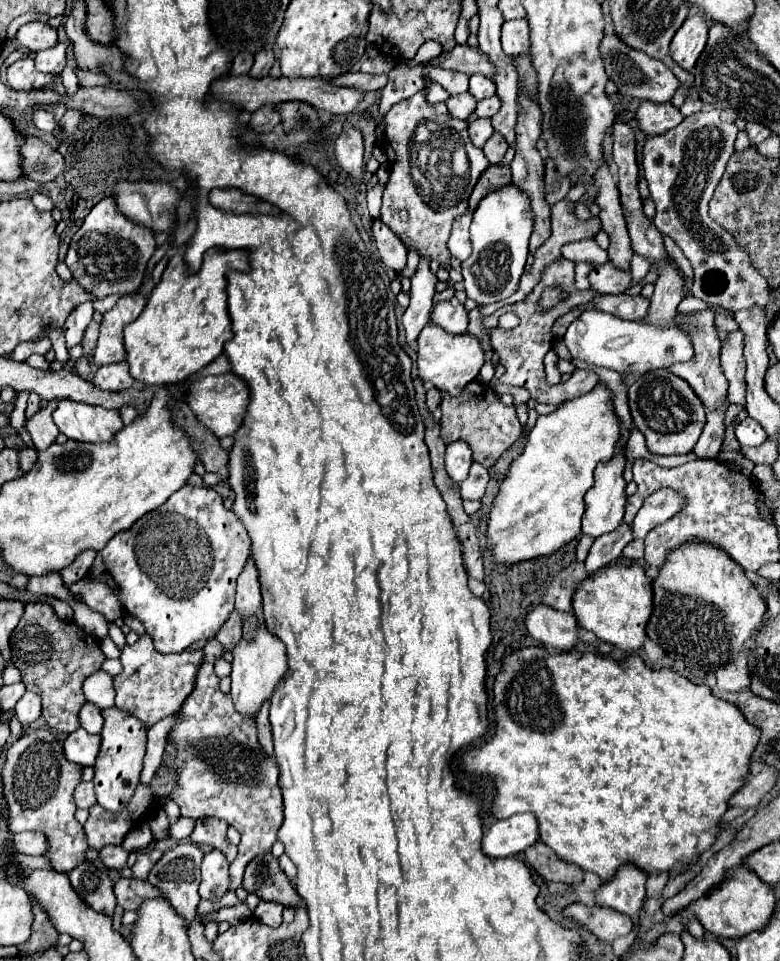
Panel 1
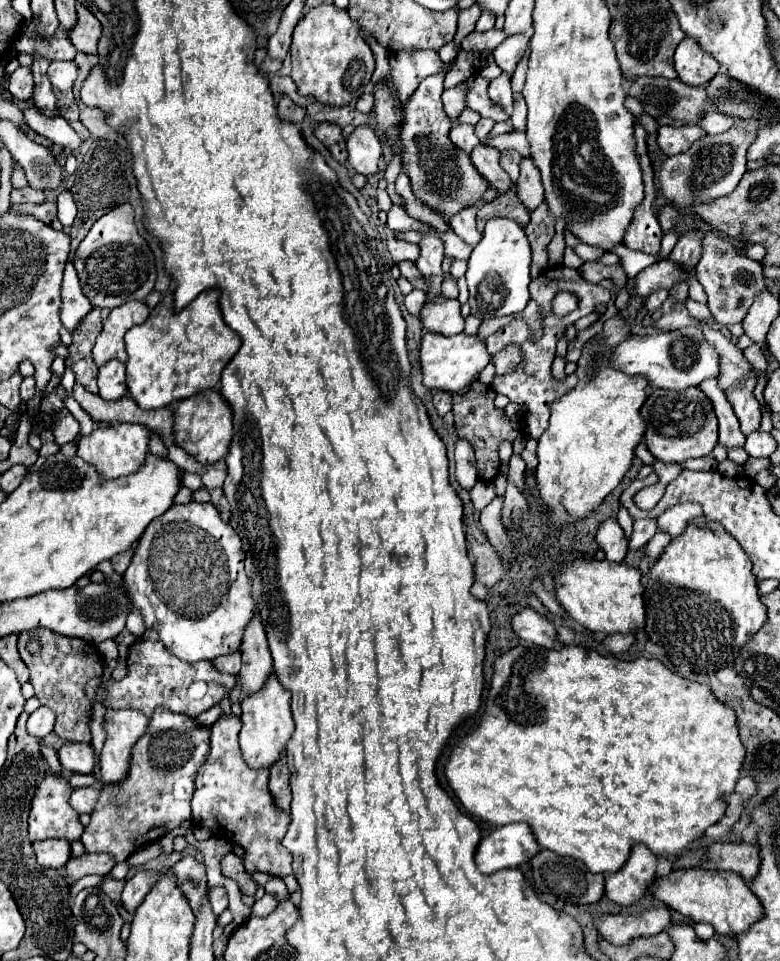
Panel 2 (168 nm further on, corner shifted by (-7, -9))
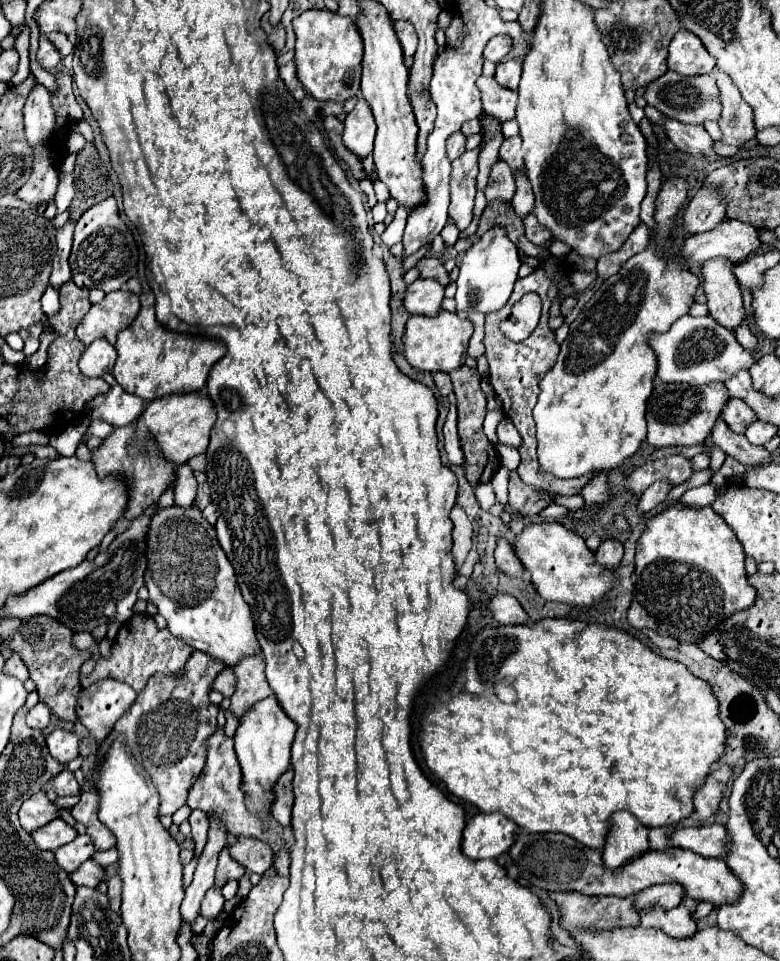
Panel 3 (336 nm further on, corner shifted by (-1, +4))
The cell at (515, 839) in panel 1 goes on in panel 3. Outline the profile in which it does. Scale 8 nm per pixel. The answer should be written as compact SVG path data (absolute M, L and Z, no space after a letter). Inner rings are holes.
M480 813L468 821L462 833L462 853L476 861L496 859L512 847L516 833L516 823L506 815Z

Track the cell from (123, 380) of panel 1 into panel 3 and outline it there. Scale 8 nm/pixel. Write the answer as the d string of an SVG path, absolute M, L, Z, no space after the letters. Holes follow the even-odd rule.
M96 339L80 357L80 371L84 371L86 377L102 377L104 373L112 373L114 361L116 349L106 339Z

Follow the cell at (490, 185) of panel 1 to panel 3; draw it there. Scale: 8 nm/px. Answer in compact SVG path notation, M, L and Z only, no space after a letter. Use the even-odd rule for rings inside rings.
M488 201L486 209L482 211L480 215L480 221L478 221L478 231L476 235L482 235L484 231L488 231L492 225L502 225L506 227L508 231L508 237L518 245L518 249L522 249L526 255L530 257L544 257L548 251L542 249L542 247L536 247L532 245L526 235L524 235L524 225L522 225L522 219L516 215L514 207L510 203L504 203L504 201Z

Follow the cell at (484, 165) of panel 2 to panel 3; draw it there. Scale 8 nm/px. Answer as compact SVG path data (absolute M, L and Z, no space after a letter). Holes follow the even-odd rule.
M496 161L490 169L490 179L484 189L486 199L504 199L510 201L514 195L514 179L512 179L512 169L504 161Z

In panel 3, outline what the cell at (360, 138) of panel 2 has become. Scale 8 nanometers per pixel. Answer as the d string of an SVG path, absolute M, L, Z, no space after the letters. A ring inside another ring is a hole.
M364 99L356 103L356 107L346 115L344 121L344 133L342 133L342 143L352 149L352 153L360 159L372 153L372 143L374 143L374 133L376 133L376 123L372 117L372 111Z

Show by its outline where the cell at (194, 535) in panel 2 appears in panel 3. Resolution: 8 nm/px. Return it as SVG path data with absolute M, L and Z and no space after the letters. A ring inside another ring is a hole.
M172 505L172 507L160 509L152 517L150 529L148 529L146 559L148 559L148 571L144 573L144 585L148 587L150 603L158 607L158 613L166 619L166 627L174 637L178 637L192 649L204 651L210 657L224 661L228 667L236 665L236 661L244 655L260 653L250 607L238 589L234 569L216 539L214 525L210 525L204 519L202 511L196 505L190 505L190 507Z

